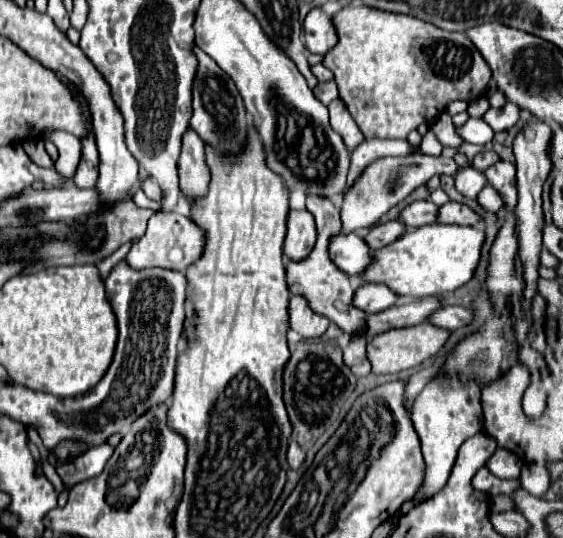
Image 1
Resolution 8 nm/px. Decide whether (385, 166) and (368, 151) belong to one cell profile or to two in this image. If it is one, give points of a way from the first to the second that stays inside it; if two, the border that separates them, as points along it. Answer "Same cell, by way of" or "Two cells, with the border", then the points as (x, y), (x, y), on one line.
Two cells, with the border (344, 198), (353, 182), (360, 177), (360, 173), (372, 161), (385, 156), (411, 157), (413, 154), (419, 153)

